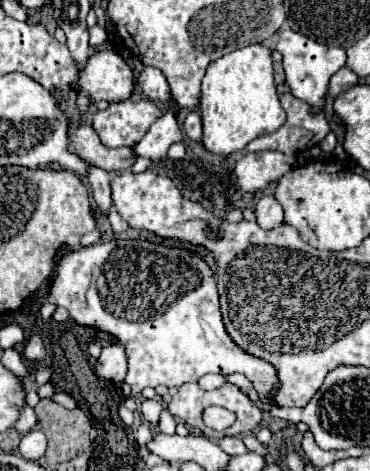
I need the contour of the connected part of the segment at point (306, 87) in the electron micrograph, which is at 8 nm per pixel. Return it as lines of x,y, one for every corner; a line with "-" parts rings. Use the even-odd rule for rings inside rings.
283,30
281,38
277,42
277,50
283,54
283,68
287,74
287,84
291,88
291,94
299,100
305,100
319,110
325,106
325,94
327,94
327,84
329,78
345,66
345,50
343,48
329,48
325,44
319,44
307,36
301,36
299,32
293,30

